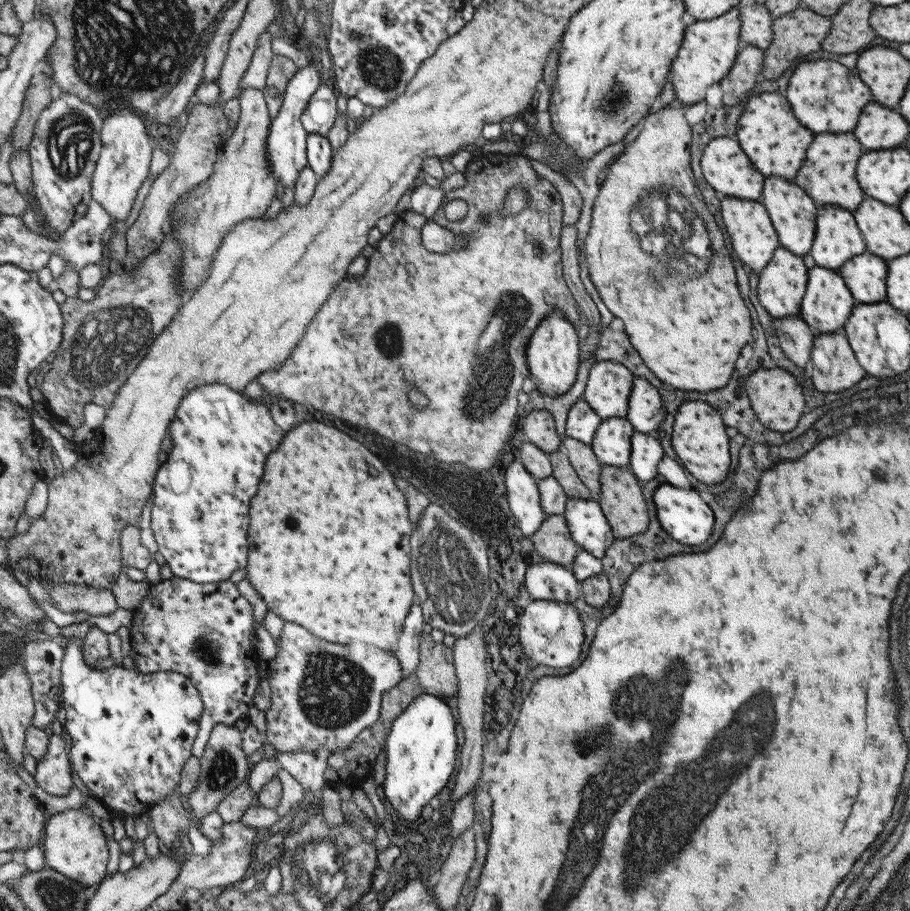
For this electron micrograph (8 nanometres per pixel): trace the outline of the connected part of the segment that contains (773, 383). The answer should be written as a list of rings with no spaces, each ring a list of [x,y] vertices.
[[[784,368],[756,370],[748,382],[746,382],[746,392],[750,396],[752,408],[759,422],[770,430],[776,432],[790,432],[798,425],[798,420],[802,416],[802,410],[806,410],[802,388],[796,382],[794,376],[790,376]]]

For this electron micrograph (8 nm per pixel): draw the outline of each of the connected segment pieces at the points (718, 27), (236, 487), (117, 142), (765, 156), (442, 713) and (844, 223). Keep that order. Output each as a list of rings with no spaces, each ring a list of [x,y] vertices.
[[[730,9],[726,14],[707,21],[695,21],[686,27],[684,40],[680,50],[672,62],[671,74],[676,101],[679,105],[692,106],[704,100],[706,89],[716,82],[720,82],[730,73],[738,56],[741,46],[740,40],[740,9]]]
[[[206,384],[206,386],[197,386],[192,392],[188,392],[182,398],[180,405],[176,410],[177,414],[171,423],[169,432],[174,441],[174,448],[168,456],[166,462],[159,465],[157,474],[153,483],[153,495],[151,510],[151,528],[154,538],[158,544],[160,554],[164,557],[166,563],[170,566],[174,577],[186,578],[192,582],[205,585],[210,582],[222,581],[229,579],[232,572],[245,568],[248,559],[248,526],[250,526],[250,500],[256,496],[258,492],[258,482],[264,474],[264,462],[268,458],[268,454],[272,454],[282,438],[284,438],[284,430],[274,423],[270,409],[261,403],[254,402],[252,399],[244,396],[243,392],[234,392],[232,388],[228,388],[226,384]]]
[[[113,107],[103,119],[101,130],[102,148],[91,182],[91,196],[114,222],[124,222],[130,216],[136,194],[148,176],[152,158],[153,140],[145,122],[130,108]]]
[[[764,92],[750,98],[744,112],[736,121],[734,137],[742,146],[744,154],[758,168],[765,178],[780,176],[784,180],[794,180],[804,162],[806,150],[812,142],[812,132],[794,118],[790,102],[780,92]]]
[[[418,696],[395,719],[385,740],[386,776],[382,788],[386,800],[410,822],[416,821],[422,808],[430,803],[447,783],[456,766],[456,718],[452,708],[440,697]]]
[[[819,206],[810,250],[815,264],[830,270],[839,270],[844,262],[867,250],[853,214],[839,207]]]

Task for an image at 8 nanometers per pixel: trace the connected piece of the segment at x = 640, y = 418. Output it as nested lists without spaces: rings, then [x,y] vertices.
[[[635,377],[628,400],[628,418],[634,431],[652,434],[665,419],[660,391],[644,377]]]

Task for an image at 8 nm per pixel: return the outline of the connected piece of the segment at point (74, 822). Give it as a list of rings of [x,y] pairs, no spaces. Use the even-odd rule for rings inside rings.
[[[70,809],[56,813],[46,822],[44,839],[40,846],[44,851],[47,868],[54,869],[86,887],[100,884],[106,875],[108,864],[107,838],[100,821],[81,809]]]

